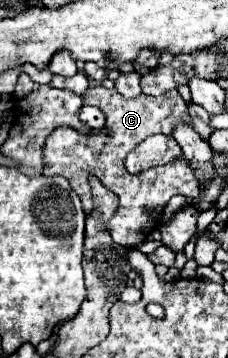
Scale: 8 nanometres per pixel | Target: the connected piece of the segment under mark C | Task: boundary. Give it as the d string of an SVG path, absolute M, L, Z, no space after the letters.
M100 85L90 87L84 95L88 105L96 105L106 115L106 125L96 131L92 137L76 133L74 129L54 129L54 133L46 139L44 147L44 175L62 175L66 177L66 159L76 159L76 175L80 183L88 183L88 175L96 175L100 183L120 197L120 204L116 215L108 221L108 231L114 243L122 247L134 247L148 239L148 235L160 227L163 211L169 200L178 195L196 195L196 177L185 158L176 159L170 163L157 166L138 175L130 174L124 167L126 155L142 143L146 137L156 133L172 133L172 125L176 121L188 121L188 109L184 99L178 95L176 89L150 97L140 95L136 99L124 99L118 91L108 91Z

